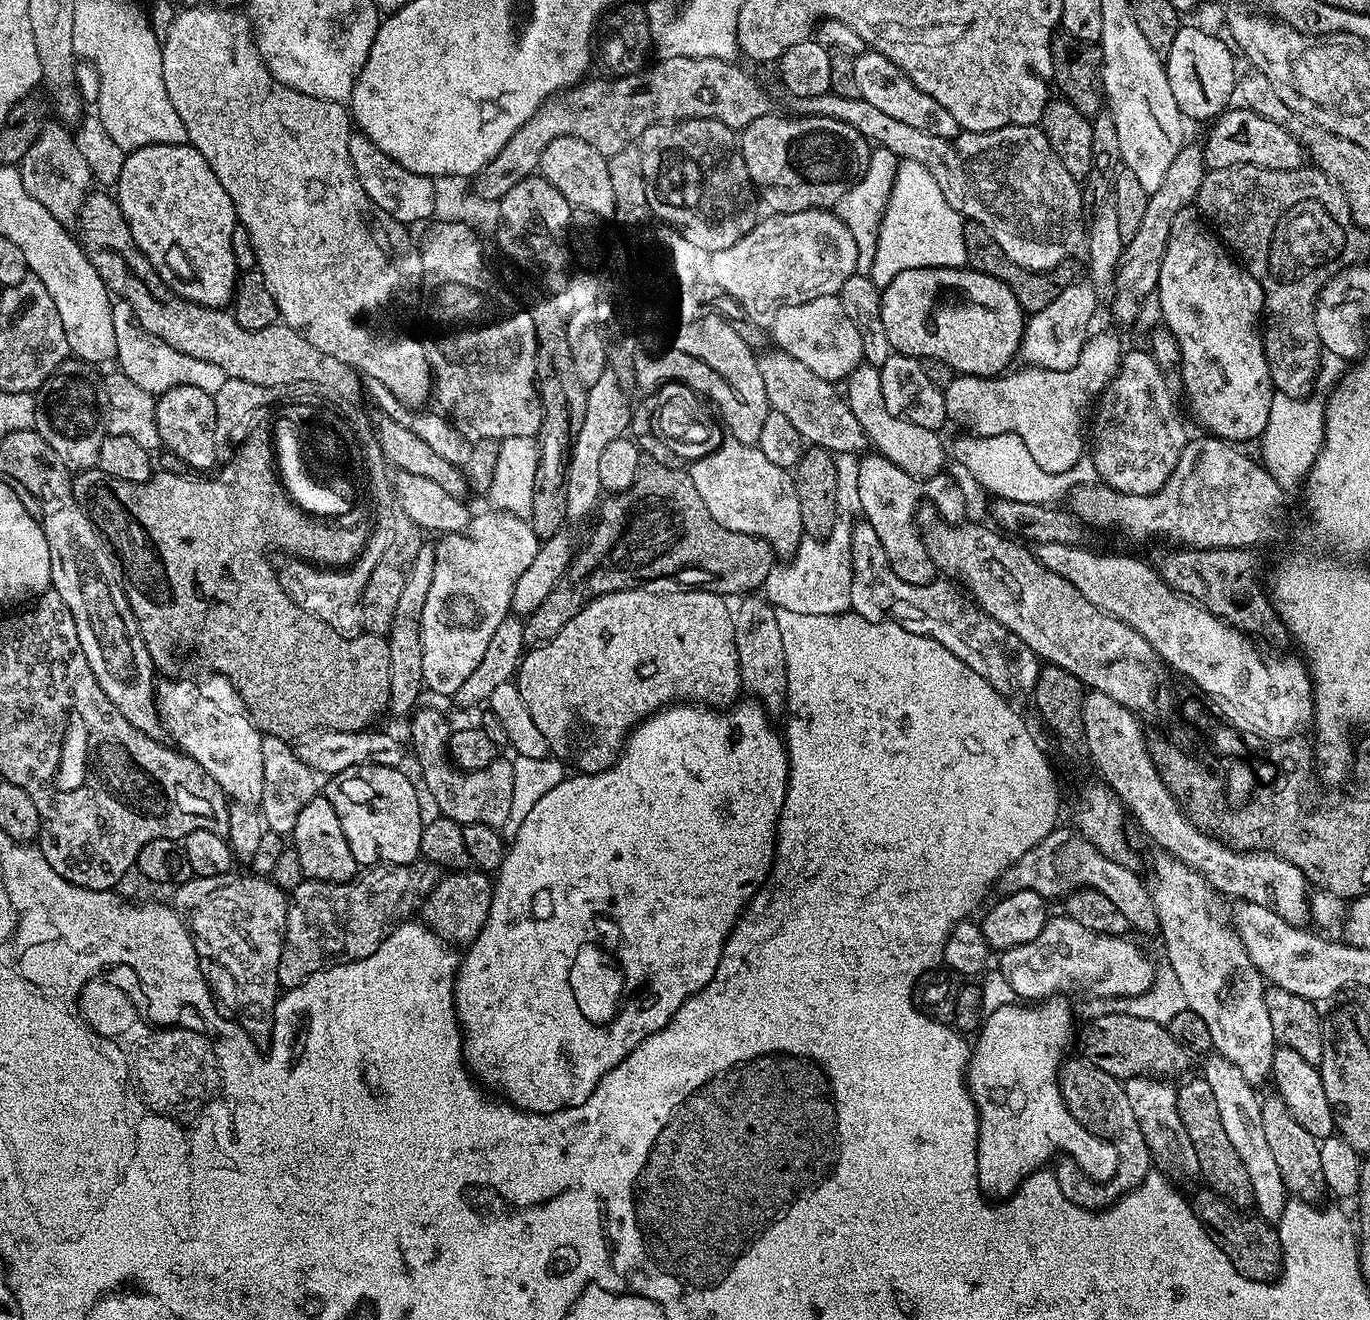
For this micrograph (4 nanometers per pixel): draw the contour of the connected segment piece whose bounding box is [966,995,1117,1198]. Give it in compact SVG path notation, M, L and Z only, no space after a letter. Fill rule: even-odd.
M1059 995L1031 1006L1015 1002L989 1011L975 1037L966 1079L980 1116L978 1182L989 1198L1011 1196L1029 1174L1041 1171L1055 1152L1075 1160L1092 1180L1112 1180L1116 1173L1115 1155L1087 1156L1076 1145L1078 1125L1066 1106L1060 1074L1060 1065L1066 1060L1064 1051L1074 1044L1072 1008L1064 1000Z

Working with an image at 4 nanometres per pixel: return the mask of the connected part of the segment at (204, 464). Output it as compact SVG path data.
M174 386L170 390L159 393L156 402L156 421L160 443L169 448L184 464L189 464L192 470L212 470L217 467L216 443L214 430L216 429L216 398L206 394L206 390L198 390L198 386Z

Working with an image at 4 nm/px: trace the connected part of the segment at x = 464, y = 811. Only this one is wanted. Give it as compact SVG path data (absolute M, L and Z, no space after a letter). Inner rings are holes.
M424 708L412 720L408 736L424 775L424 784L436 803L436 812L448 816L462 826L465 824L485 824L500 829L510 818L510 801L514 795L514 770L509 759L498 758L482 770L464 772L455 767L446 751L450 727L448 720L436 708Z

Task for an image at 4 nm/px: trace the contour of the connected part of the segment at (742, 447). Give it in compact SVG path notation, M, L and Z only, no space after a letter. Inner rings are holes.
M728 438L718 450L701 460L691 461L688 477L694 482L710 518L726 530L757 536L766 541L781 557L791 557L806 533L802 514L798 510L798 494L793 473L774 466L759 446L743 444Z

